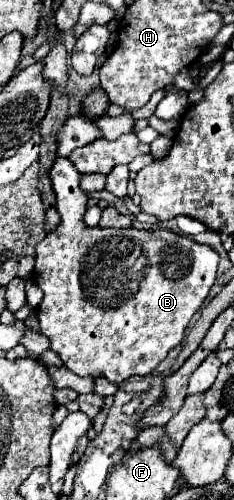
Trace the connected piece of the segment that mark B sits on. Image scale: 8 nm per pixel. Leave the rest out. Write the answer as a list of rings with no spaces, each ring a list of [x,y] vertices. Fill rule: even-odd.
[[[58,157],[52,171],[50,171],[50,177],[52,177],[52,185],[54,185],[54,191],[56,191],[56,209],[60,213],[60,225],[54,231],[50,231],[44,241],[40,241],[36,245],[36,269],[34,269],[36,275],[34,275],[34,281],[44,291],[44,301],[36,309],[38,319],[40,319],[40,333],[50,339],[52,349],[60,355],[62,363],[80,377],[106,377],[110,383],[122,383],[132,375],[150,375],[160,365],[160,361],[166,359],[168,351],[172,351],[176,345],[182,343],[184,331],[190,325],[194,313],[204,305],[204,301],[206,301],[206,297],[210,293],[210,287],[214,285],[214,279],[216,279],[218,253],[210,245],[196,243],[190,237],[176,235],[176,233],[172,233],[168,229],[134,229],[134,227],[128,227],[128,229],[102,229],[102,227],[88,227],[84,223],[84,213],[88,208],[88,195],[80,189],[82,173],[76,171],[76,167],[72,165],[70,159]]]

